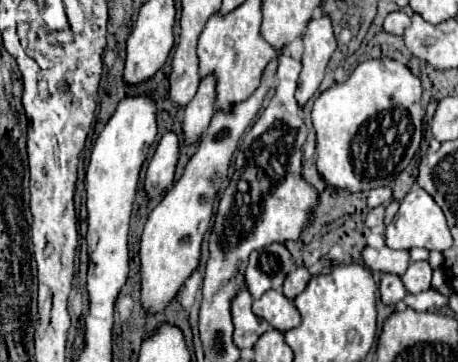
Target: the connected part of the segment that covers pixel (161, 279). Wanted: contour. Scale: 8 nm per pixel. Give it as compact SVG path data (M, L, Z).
M273 59L269 67L265 69L261 87L247 101L243 101L241 105L235 105L231 113L217 111L213 115L209 129L201 135L197 153L189 159L185 167L185 173L167 191L163 201L149 213L143 233L141 233L141 247L139 247L141 307L145 313L161 313L175 299L179 289L195 271L199 263L199 255L201 255L201 241L211 223L213 201L227 177L231 157L237 149L237 141L245 133L249 123L253 121L255 113L259 111L261 101L273 81L275 69L277 69L277 61Z

